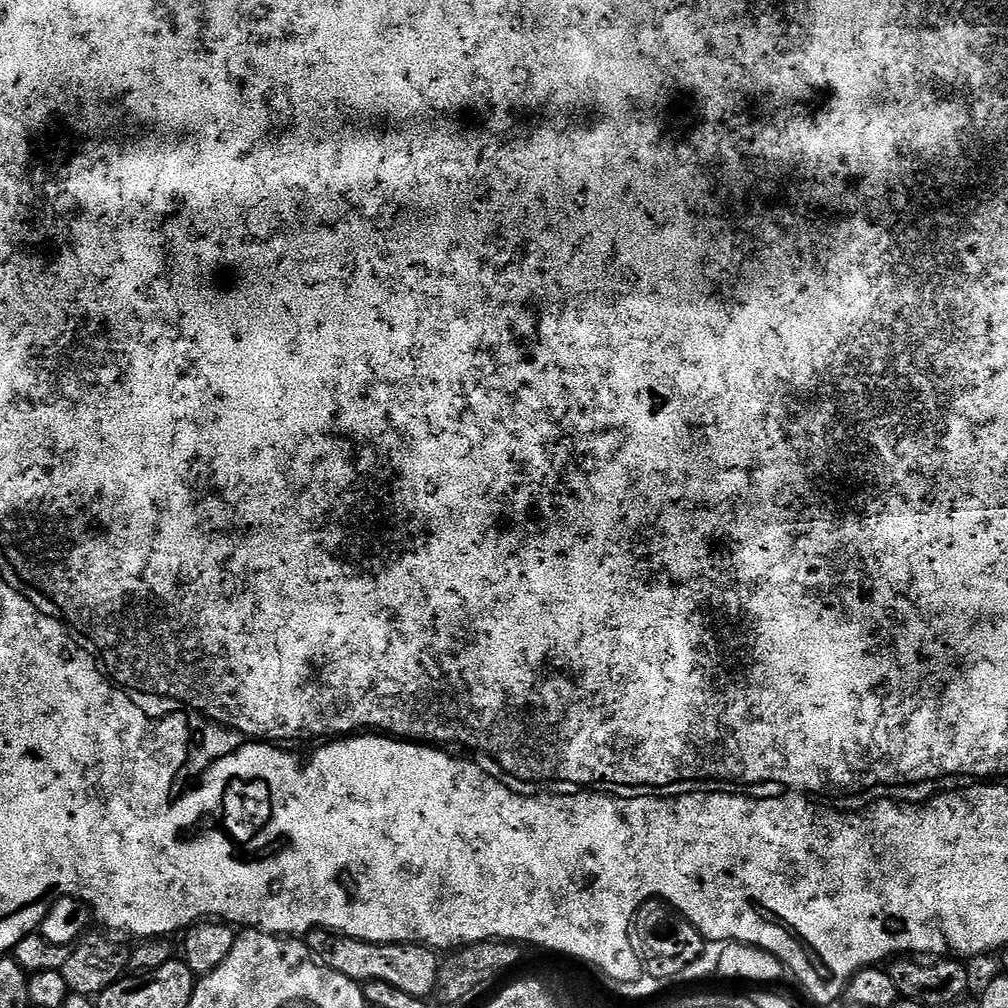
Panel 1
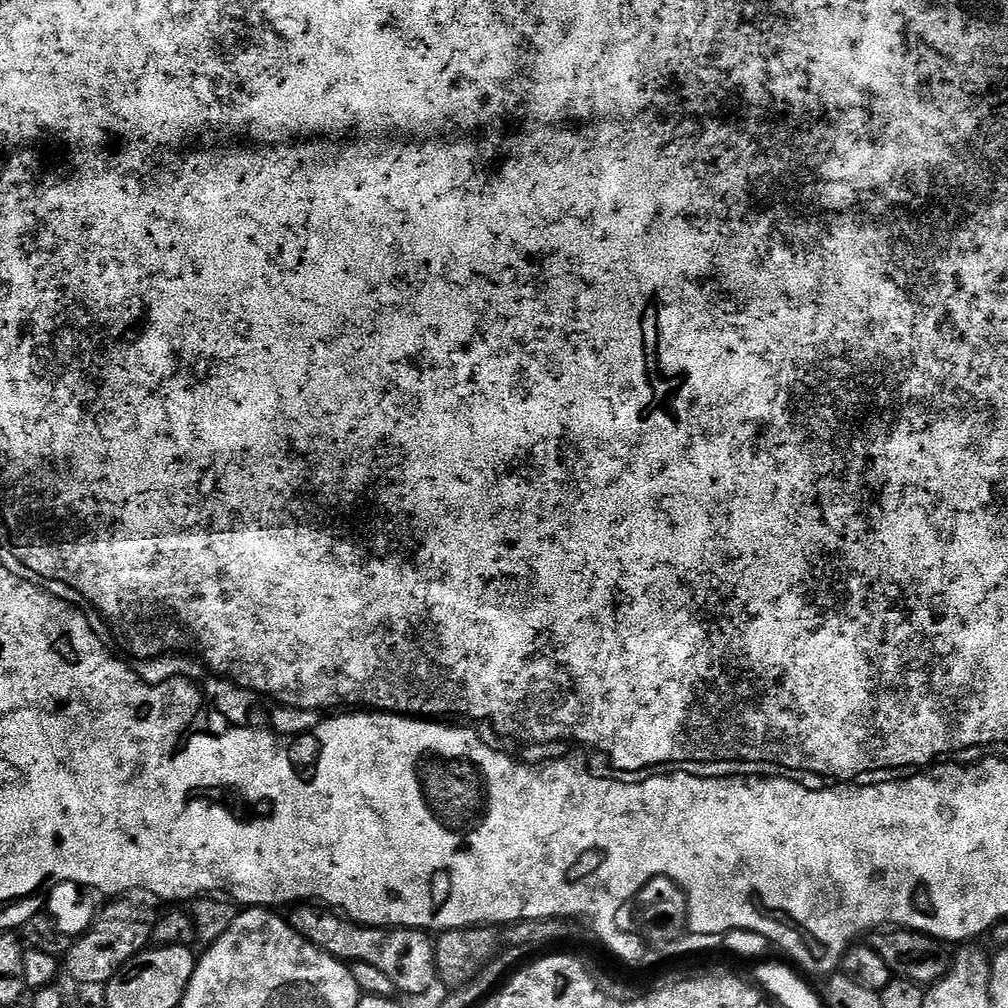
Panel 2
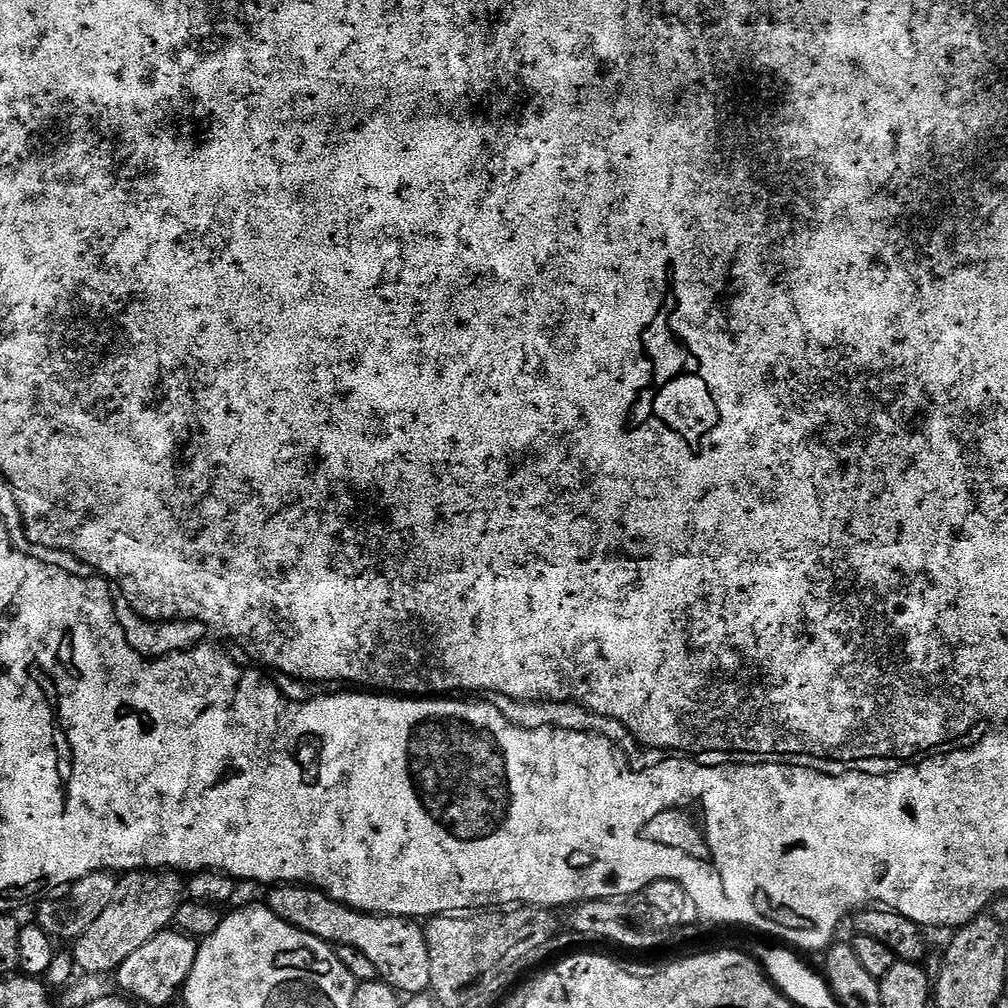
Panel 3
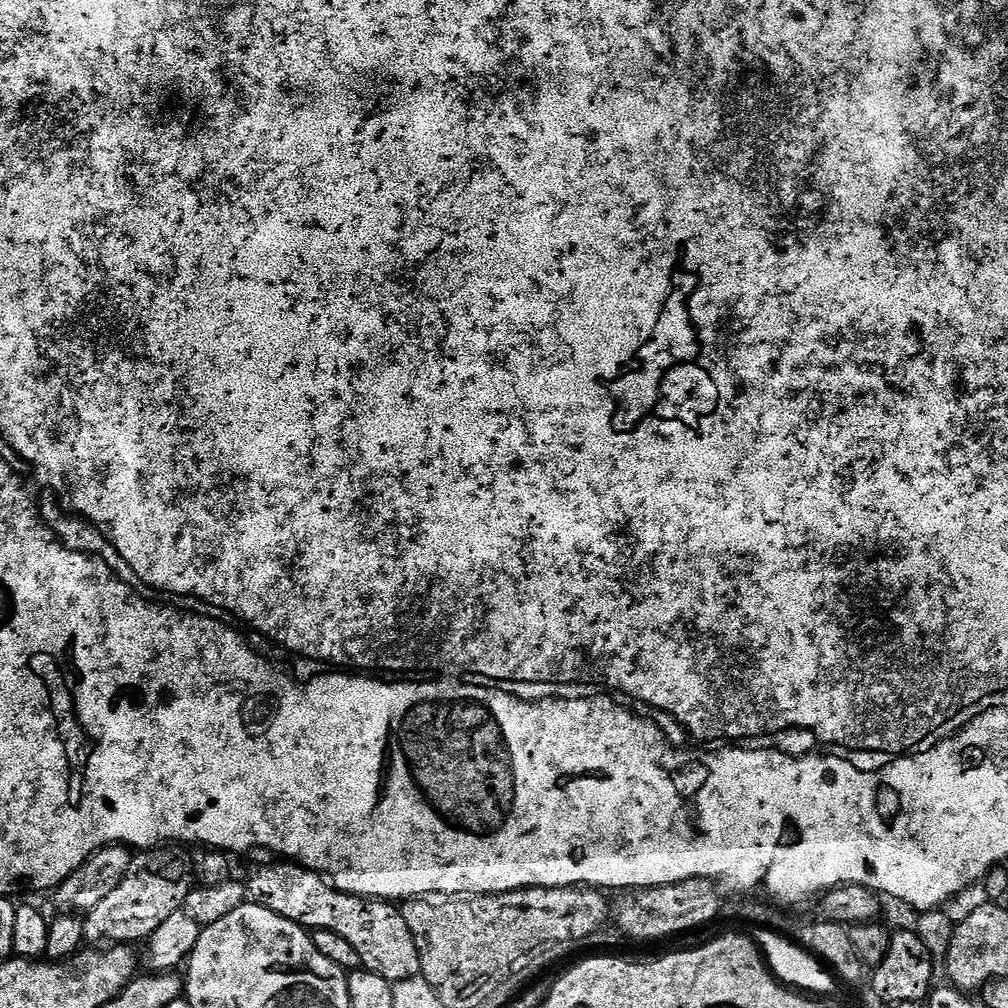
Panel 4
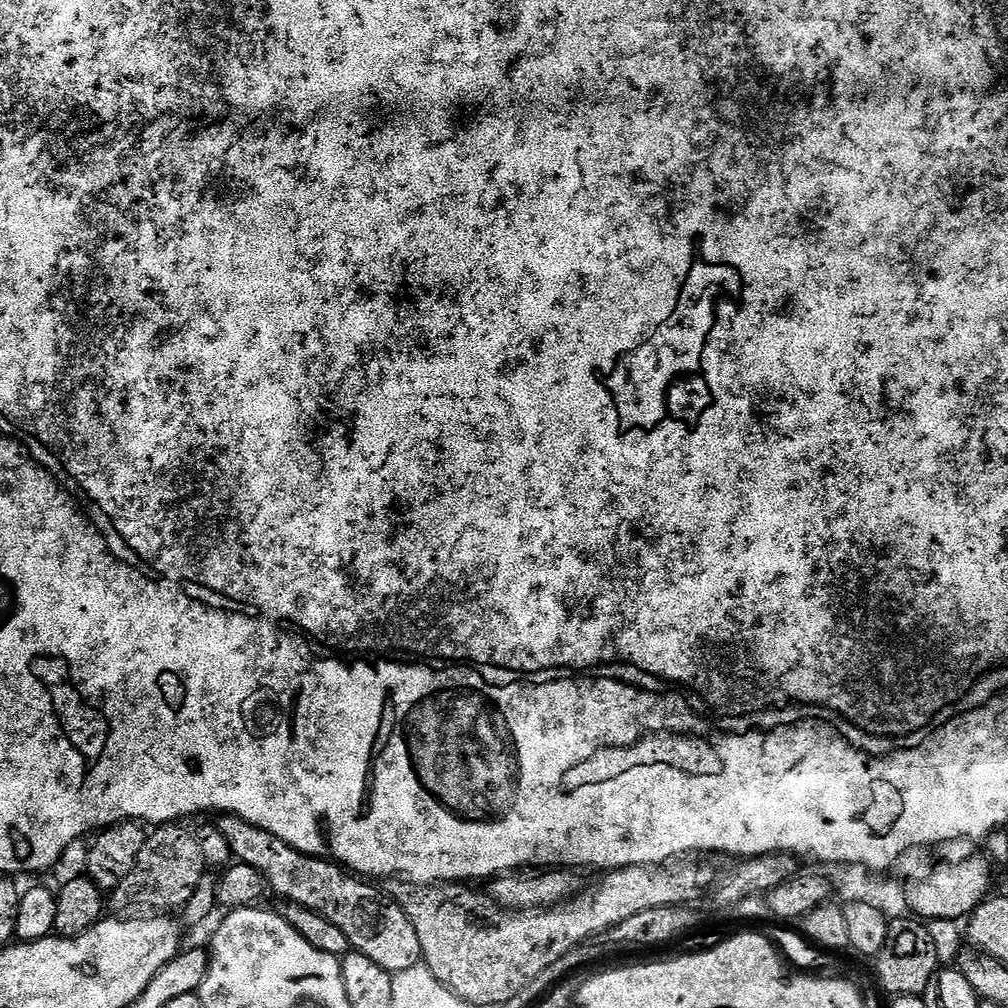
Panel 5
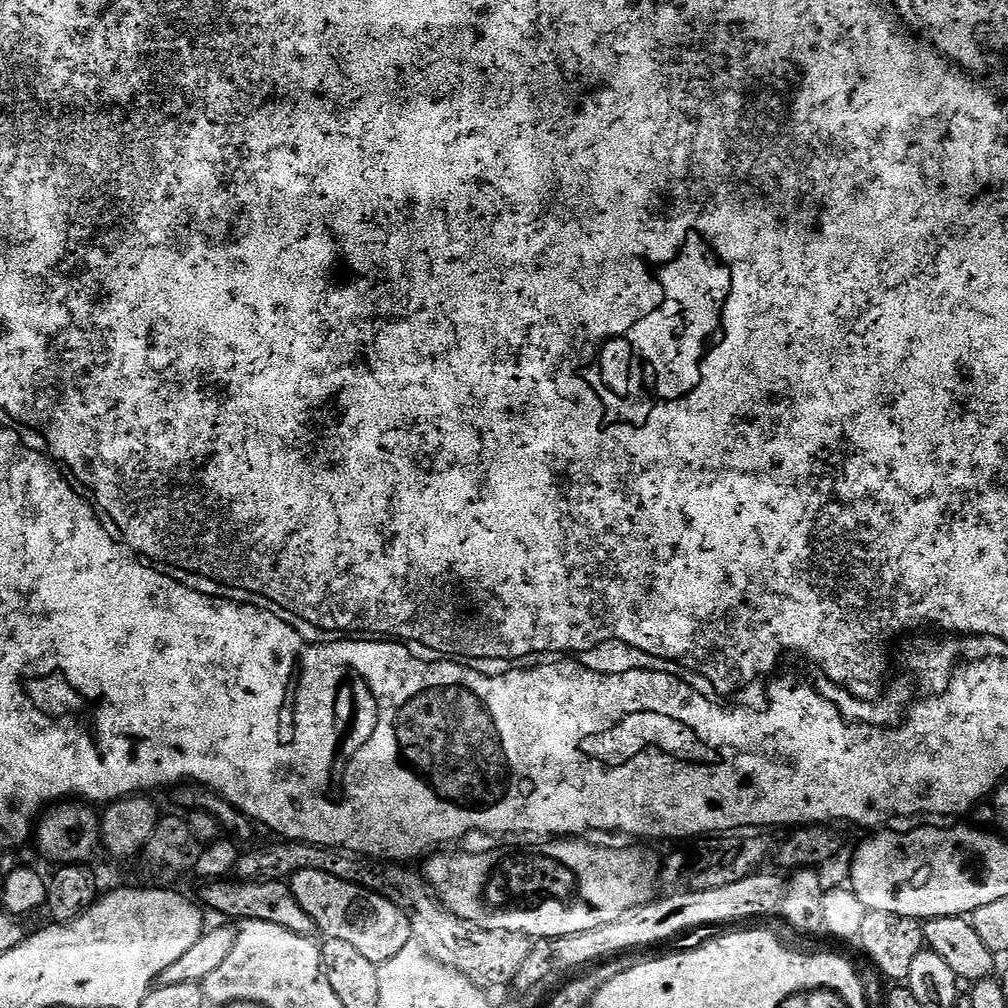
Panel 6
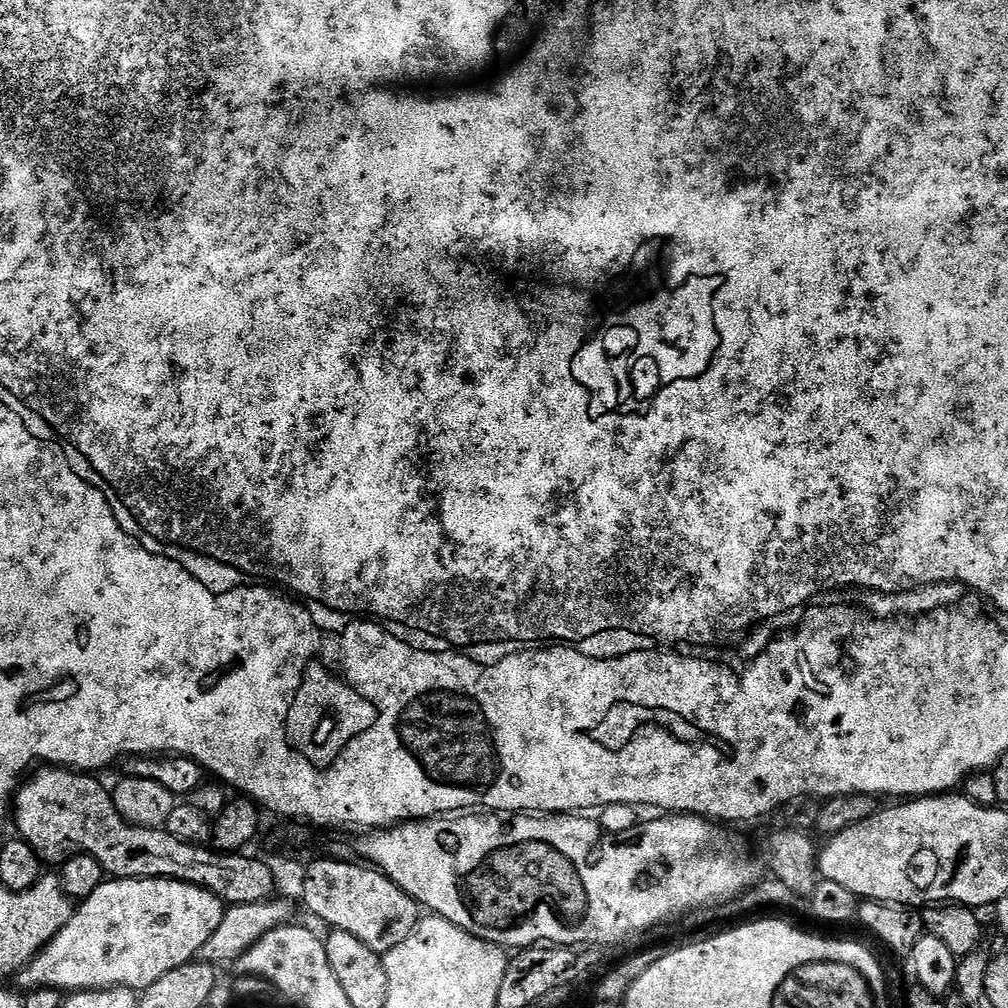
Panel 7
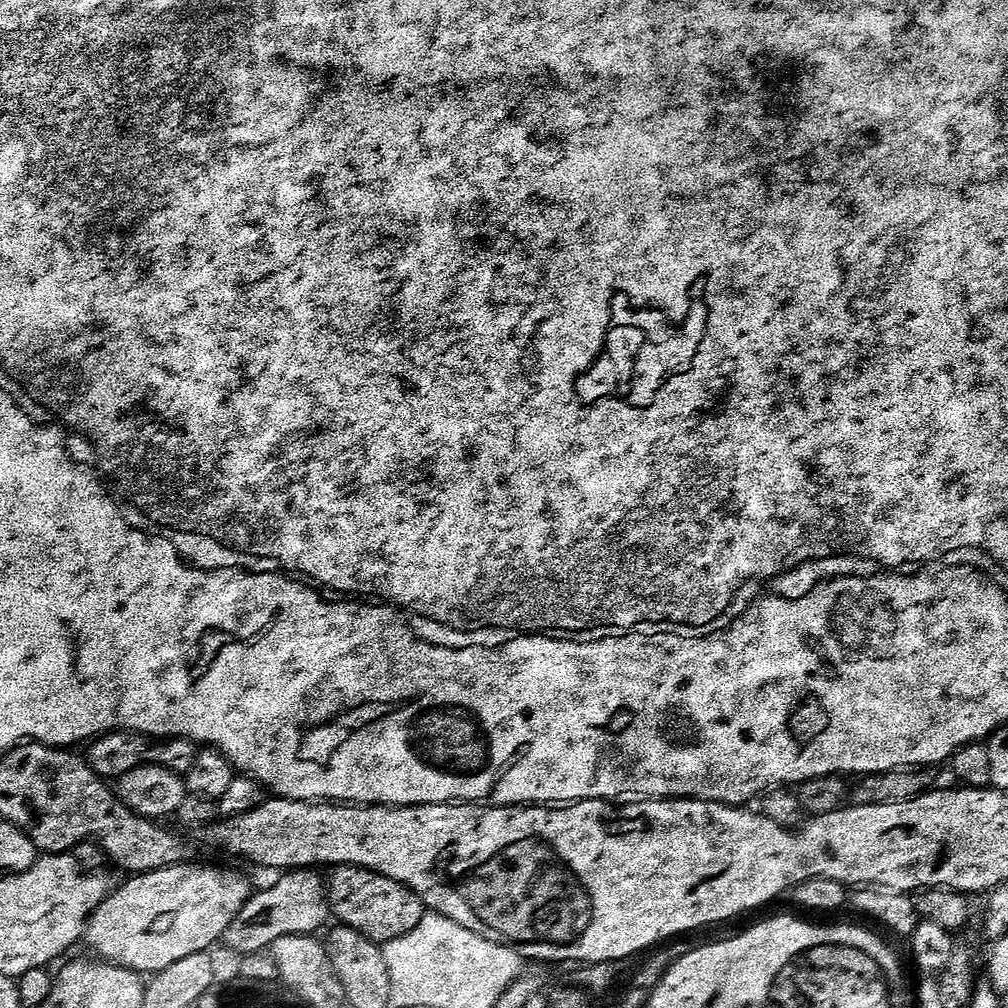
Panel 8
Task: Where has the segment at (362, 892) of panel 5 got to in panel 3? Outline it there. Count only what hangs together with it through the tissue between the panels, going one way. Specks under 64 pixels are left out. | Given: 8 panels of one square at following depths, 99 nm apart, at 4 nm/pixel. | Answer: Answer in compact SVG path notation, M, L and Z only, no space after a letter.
M276 886L269 892L272 893L266 899L266 906L278 918L333 946L344 945L361 951L376 967L377 977L397 992L413 997L431 989L430 950L426 950L424 929L419 923L403 916L358 912L311 886Z

